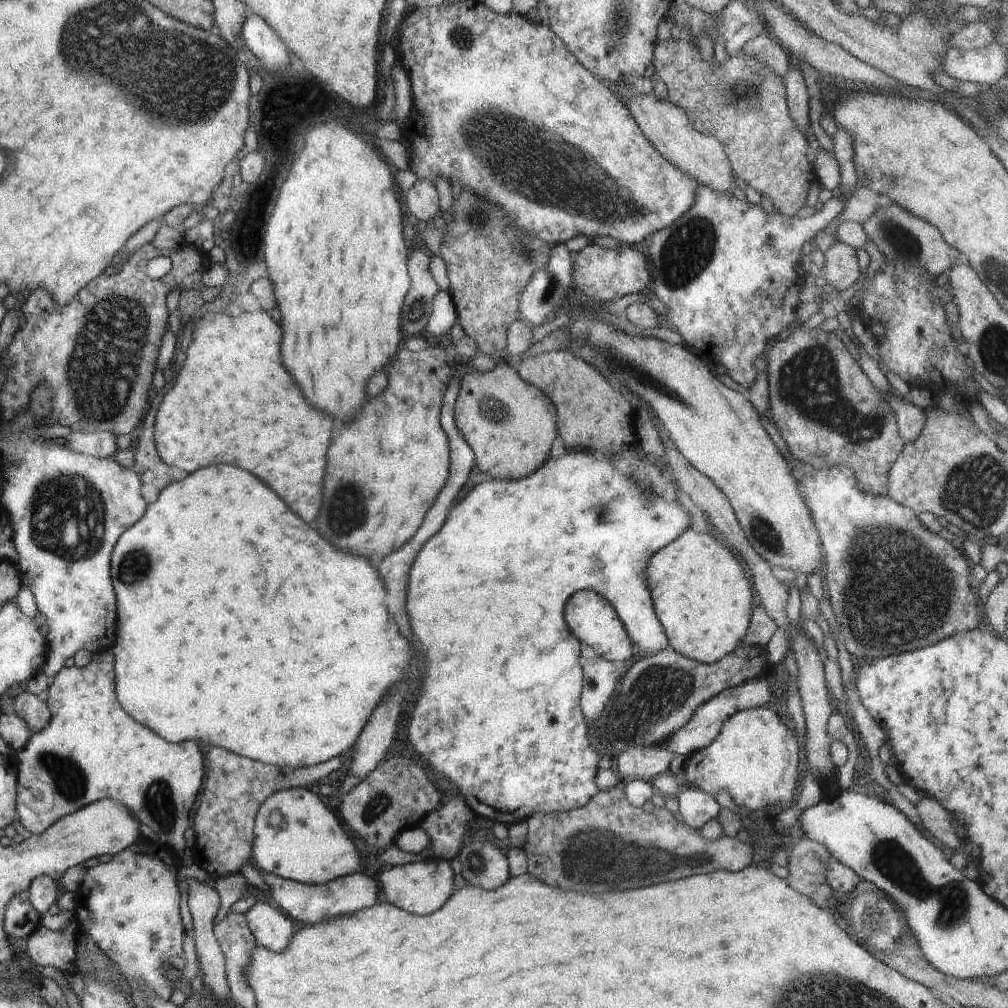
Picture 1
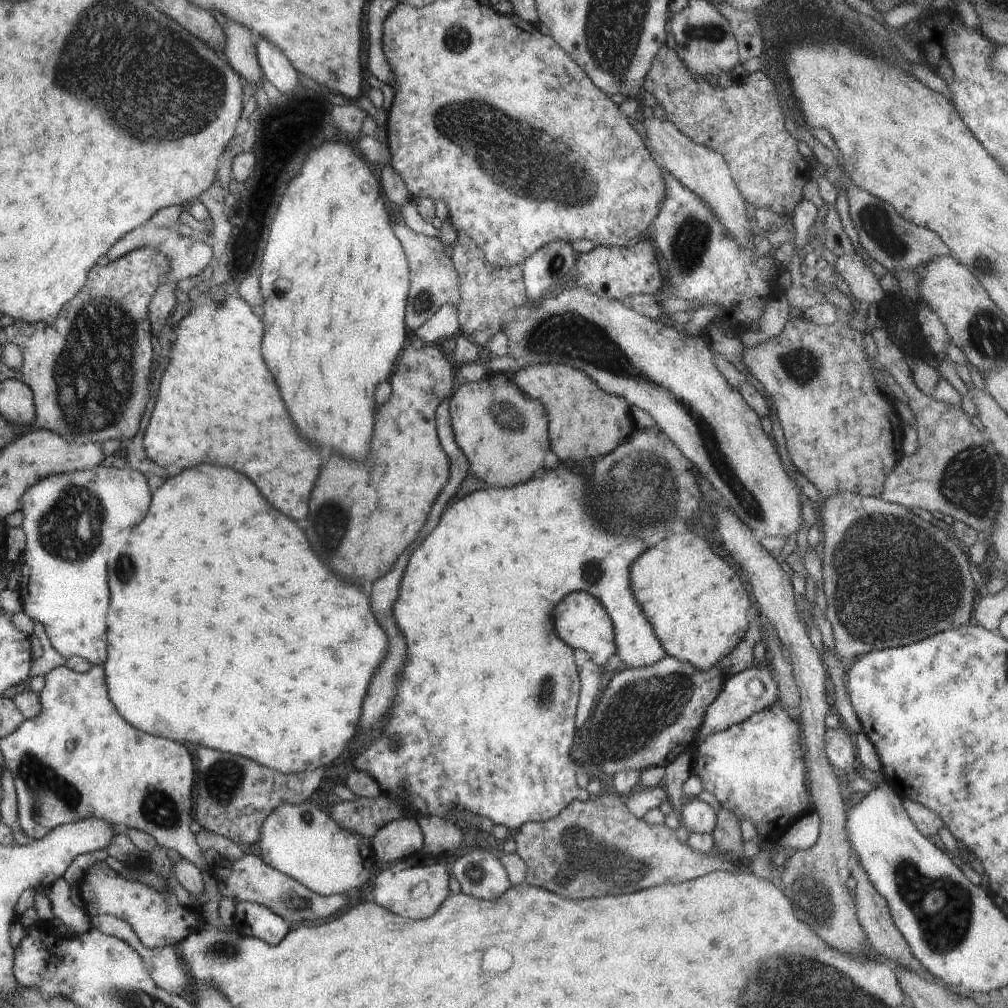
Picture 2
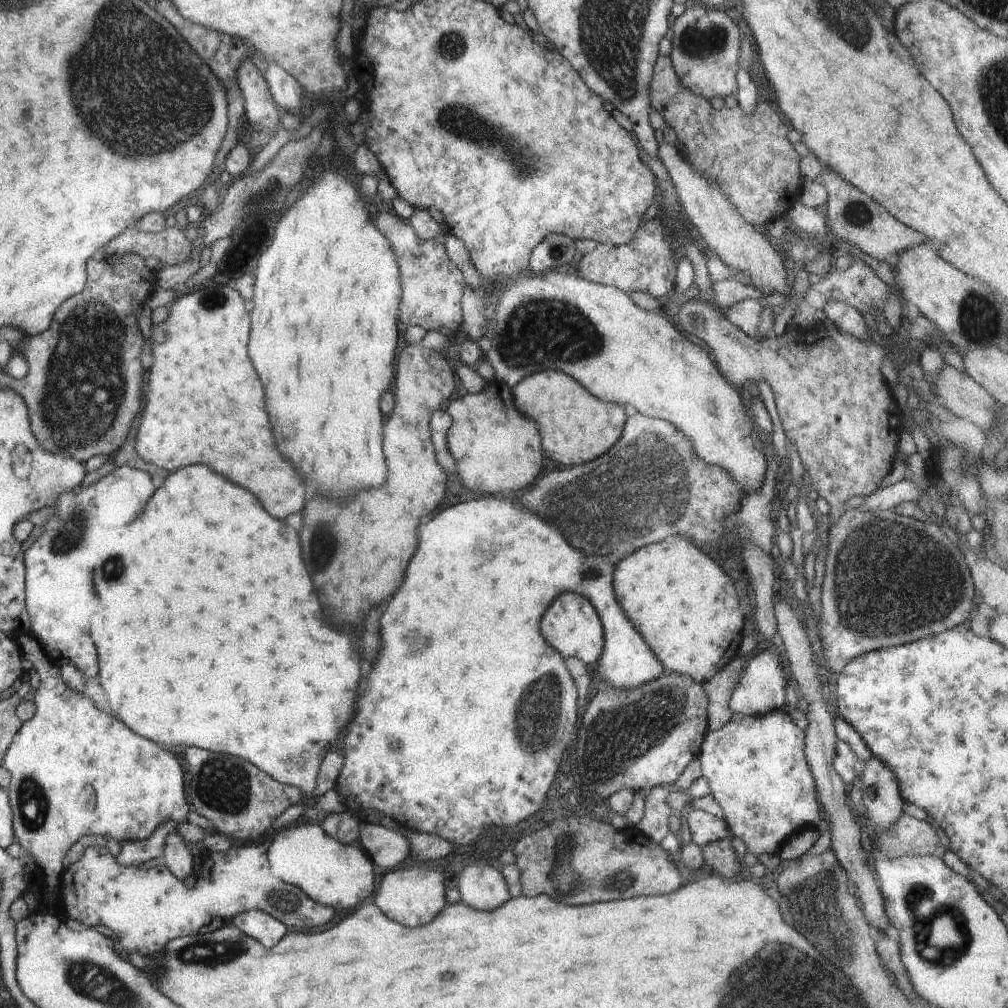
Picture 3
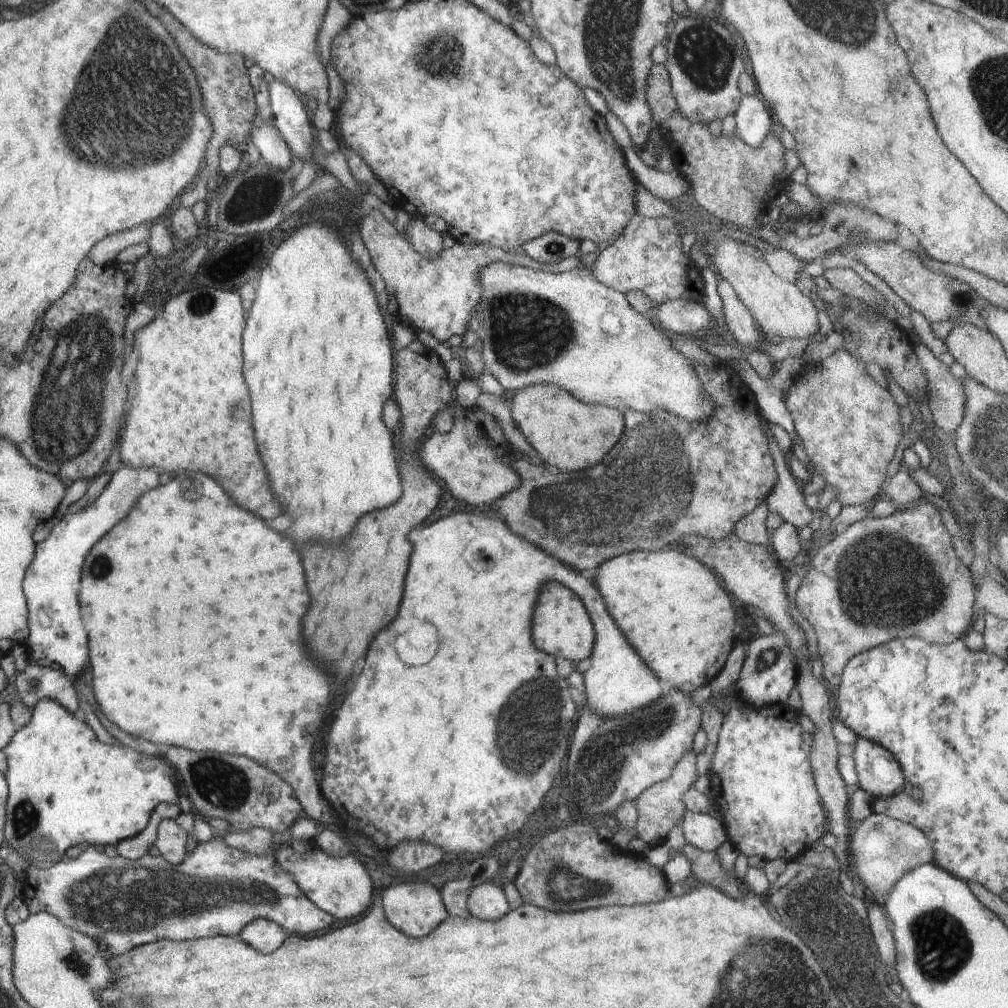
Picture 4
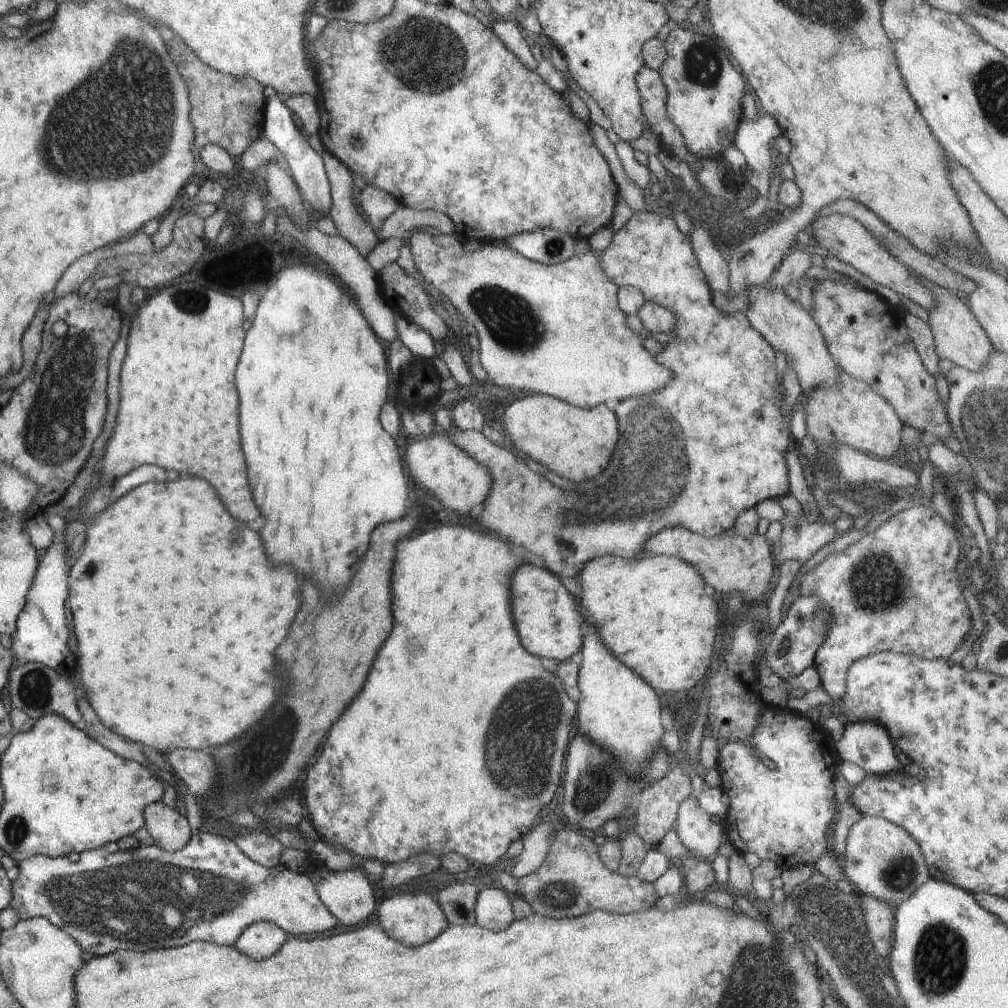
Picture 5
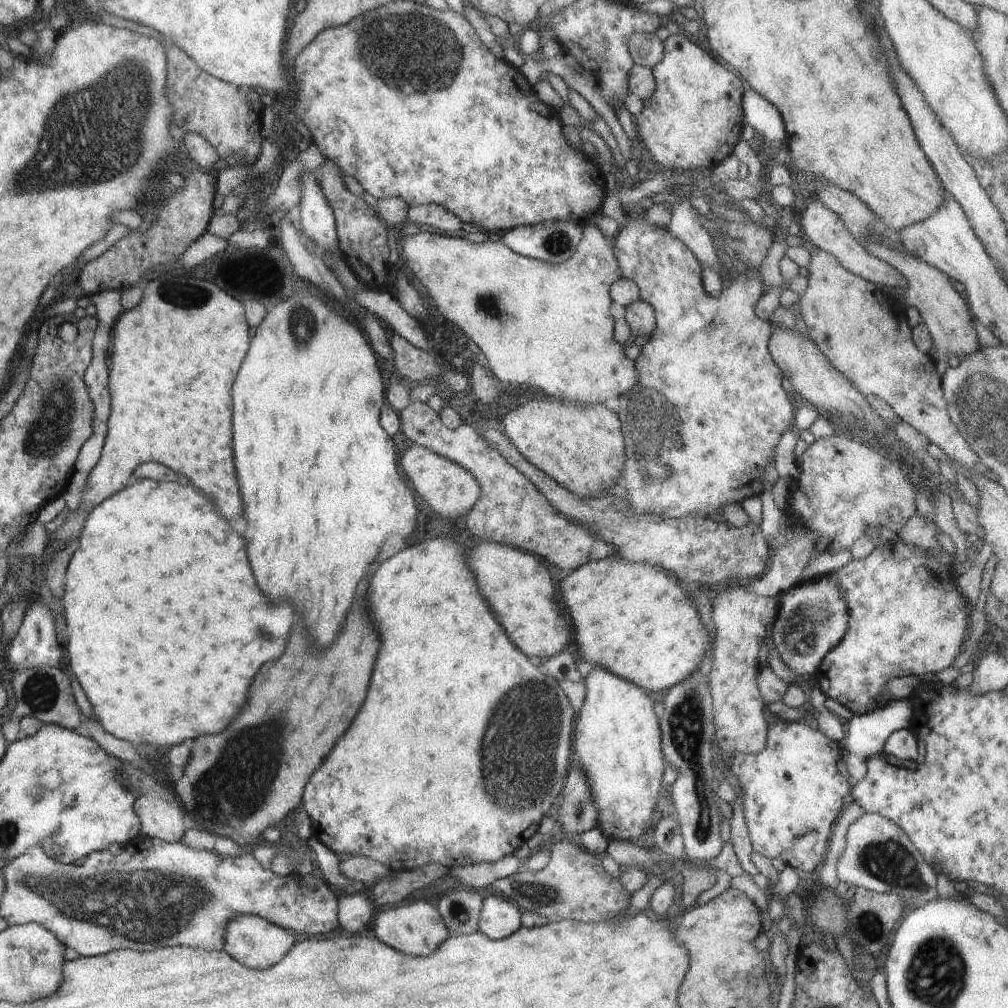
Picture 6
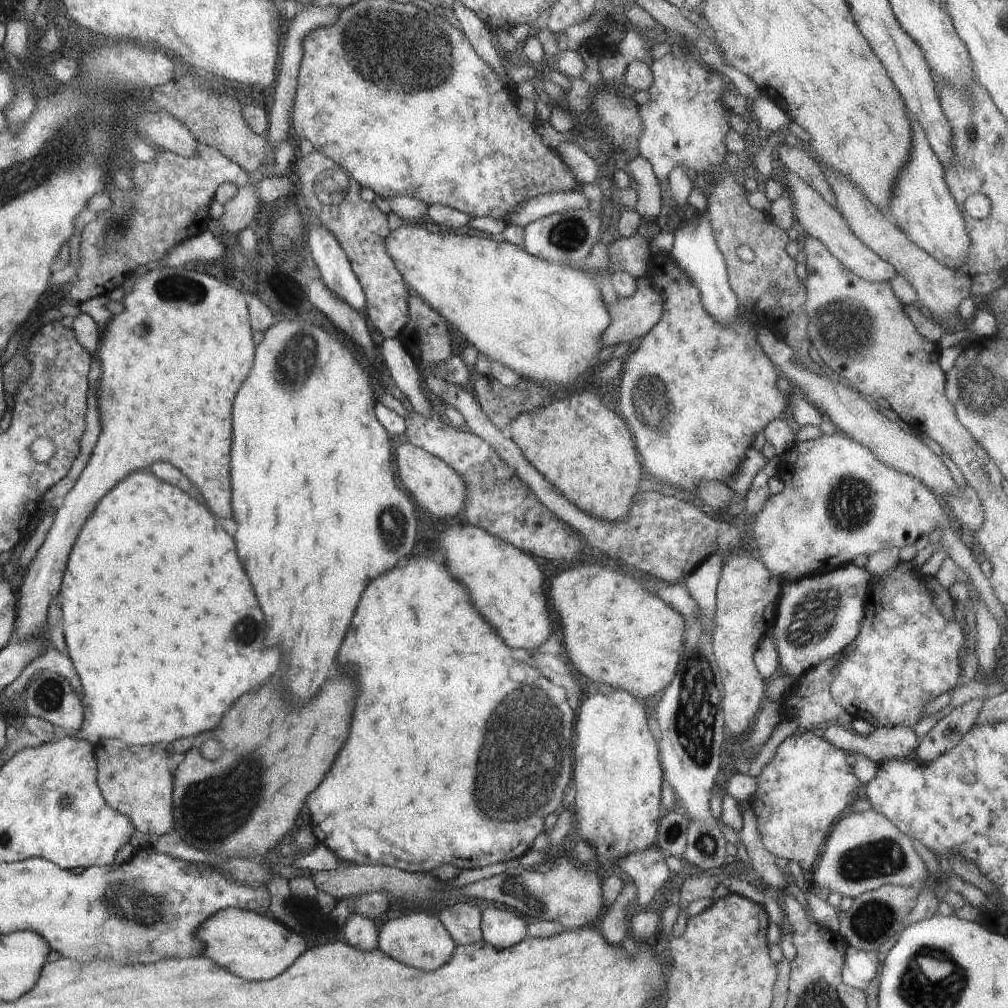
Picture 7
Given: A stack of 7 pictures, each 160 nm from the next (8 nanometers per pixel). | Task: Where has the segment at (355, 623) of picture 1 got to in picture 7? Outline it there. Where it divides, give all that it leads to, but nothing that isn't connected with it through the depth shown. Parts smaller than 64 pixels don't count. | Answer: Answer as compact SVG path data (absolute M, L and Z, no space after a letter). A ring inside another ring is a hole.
M149 468L128 474L120 480L112 491L102 498L100 504L86 520L80 536L72 548L66 572L59 591L60 608L62 608L62 628L68 646L68 657L72 660L75 672L82 683L80 699L83 706L84 724L80 732L76 732L76 739L86 740L96 745L104 738L119 739L131 746L162 745L170 742L216 729L224 714L234 702L253 697L253 693L262 688L270 676L280 666L280 650L272 648L266 650L264 644L264 616L258 608L256 596L252 594L252 584L236 556L234 540L214 524L214 516L198 504L194 498L184 494L180 488L170 486L156 478Z

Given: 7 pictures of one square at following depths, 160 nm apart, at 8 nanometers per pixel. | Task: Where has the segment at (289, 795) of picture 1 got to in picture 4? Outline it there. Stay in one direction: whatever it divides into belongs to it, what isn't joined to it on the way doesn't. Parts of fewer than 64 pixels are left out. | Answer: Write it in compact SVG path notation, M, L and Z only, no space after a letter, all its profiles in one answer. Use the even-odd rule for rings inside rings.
M292 836L280 837L280 844L273 854L277 863L294 877L299 889L319 909L343 920L354 920L366 914L372 902L372 882L365 864L352 854L332 857L316 845L314 840L301 842Z

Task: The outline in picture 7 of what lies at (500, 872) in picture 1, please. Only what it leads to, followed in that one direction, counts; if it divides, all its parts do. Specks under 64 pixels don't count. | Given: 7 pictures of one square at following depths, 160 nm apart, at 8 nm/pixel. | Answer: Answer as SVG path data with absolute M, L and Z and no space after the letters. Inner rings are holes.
M487 908L481 913L483 940L495 948L510 948L527 938L525 920L510 910Z

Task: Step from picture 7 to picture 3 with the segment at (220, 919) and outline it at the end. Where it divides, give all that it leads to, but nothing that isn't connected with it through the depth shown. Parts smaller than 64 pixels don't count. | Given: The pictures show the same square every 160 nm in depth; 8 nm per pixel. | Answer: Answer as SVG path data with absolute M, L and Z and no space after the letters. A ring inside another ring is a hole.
M264 911L237 914L231 924L267 949L276 946L276 943L280 942L280 939L288 932L288 927L283 922Z

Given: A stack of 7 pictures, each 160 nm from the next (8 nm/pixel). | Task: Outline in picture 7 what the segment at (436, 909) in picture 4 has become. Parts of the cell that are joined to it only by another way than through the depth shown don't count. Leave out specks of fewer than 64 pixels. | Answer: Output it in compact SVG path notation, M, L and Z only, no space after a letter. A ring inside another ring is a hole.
M411 911L398 918L385 919L377 930L378 949L402 964L408 964L408 966L414 966L414 968L420 968L426 972L432 972L436 968L444 966L444 962L448 962L452 958L452 952L457 945L439 918L427 913L430 912Z

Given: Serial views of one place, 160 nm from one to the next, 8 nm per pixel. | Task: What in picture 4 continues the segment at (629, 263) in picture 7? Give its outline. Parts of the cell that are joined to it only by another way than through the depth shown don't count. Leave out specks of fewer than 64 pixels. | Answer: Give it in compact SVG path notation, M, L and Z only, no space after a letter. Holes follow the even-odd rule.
M422 218L411 219L408 224L407 235L412 248L428 259L438 256L449 243L446 235L429 227ZM502 261L493 262L489 265L477 269L477 287L481 288L480 300L478 303L478 312L486 326L481 330L482 351L481 357L483 365L490 370L490 374L502 384L506 392L509 390L522 390L529 386L540 384L556 384L570 394L576 394L576 398L584 404L596 404L612 406L615 409L626 407L634 409L638 413L648 413L654 407L660 407L667 410L667 413L675 414L685 421L702 421L711 416L715 402L705 392L702 381L698 378L696 371L692 368L692 362L683 354L680 354L671 343L670 336L654 323L653 320L647 320L643 315L638 314L626 300L625 294L602 284L592 273L590 269L580 264L571 271L561 273L551 273L550 271L534 270L530 267L503 263Z

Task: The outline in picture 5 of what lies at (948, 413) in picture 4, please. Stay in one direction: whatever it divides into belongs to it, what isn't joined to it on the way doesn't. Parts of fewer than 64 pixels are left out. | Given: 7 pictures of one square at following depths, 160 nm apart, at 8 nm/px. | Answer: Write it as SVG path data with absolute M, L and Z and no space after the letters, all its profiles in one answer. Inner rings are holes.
M903 311L903 315L916 352L925 364L927 371L934 378L937 378L940 374L938 370L938 357L935 353L933 334L931 333L929 324L906 311Z

